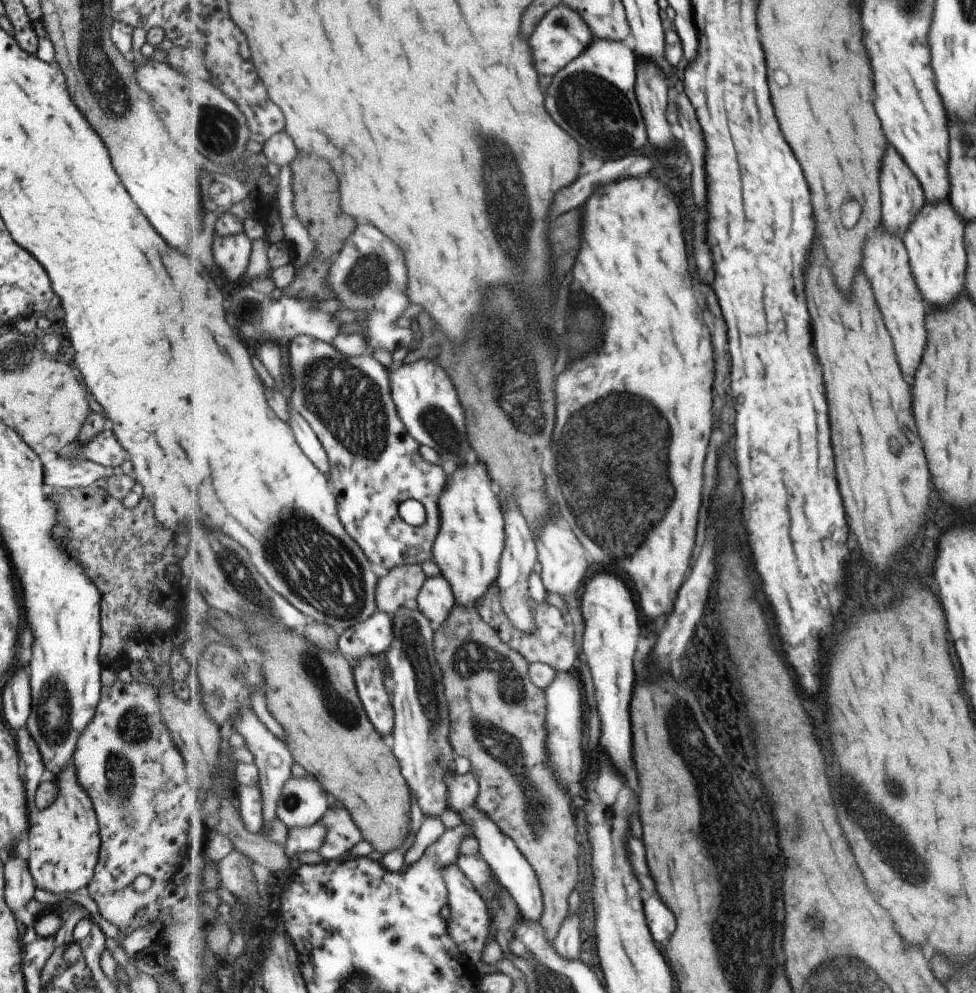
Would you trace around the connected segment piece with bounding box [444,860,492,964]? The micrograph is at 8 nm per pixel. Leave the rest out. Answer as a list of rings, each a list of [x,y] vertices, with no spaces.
[[[457,860],[444,870],[444,877],[445,882],[448,884],[448,899],[449,906],[451,906],[451,920],[449,920],[448,924],[449,934],[467,957],[481,964],[492,926],[488,906],[473,881],[461,870],[461,867],[458,867]]]

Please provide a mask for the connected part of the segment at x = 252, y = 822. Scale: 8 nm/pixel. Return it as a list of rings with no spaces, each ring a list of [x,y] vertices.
[[[259,785],[237,786],[238,812],[243,824],[252,832],[258,833],[264,827],[264,800]]]

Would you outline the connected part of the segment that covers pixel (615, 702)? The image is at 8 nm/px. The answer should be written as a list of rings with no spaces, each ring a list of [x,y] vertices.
[[[597,574],[589,578],[581,598],[585,632],[583,634],[583,658],[593,670],[597,686],[597,708],[601,712],[603,736],[601,746],[613,760],[613,764],[627,772],[633,764],[633,728],[631,728],[631,698],[635,688],[635,652],[641,638],[641,616],[639,606],[631,588],[615,574]]]

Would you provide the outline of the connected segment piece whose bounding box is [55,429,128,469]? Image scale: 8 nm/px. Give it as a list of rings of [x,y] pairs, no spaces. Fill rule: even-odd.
[[[105,429],[86,440],[83,444],[71,441],[65,447],[61,448],[60,453],[58,452],[59,449],[55,449],[57,457],[83,459],[117,469],[128,458],[128,454],[121,448],[113,433]]]

